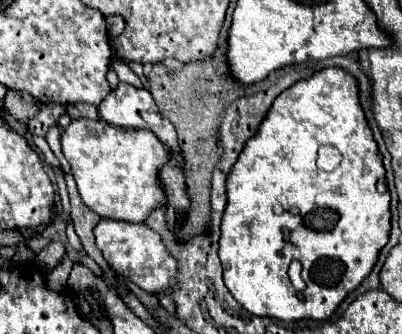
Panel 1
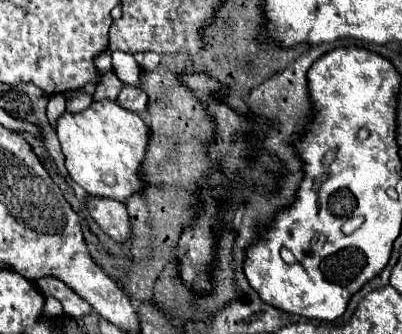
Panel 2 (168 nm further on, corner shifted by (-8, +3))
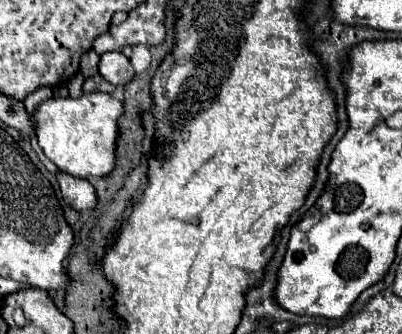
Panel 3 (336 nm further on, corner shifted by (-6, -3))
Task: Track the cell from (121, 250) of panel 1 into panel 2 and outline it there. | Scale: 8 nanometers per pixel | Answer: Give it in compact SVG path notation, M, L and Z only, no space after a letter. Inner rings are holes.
M90 196L86 202L86 208L90 216L98 222L98 226L116 242L130 240L130 222L128 212L122 202L110 200L110 198L96 198Z

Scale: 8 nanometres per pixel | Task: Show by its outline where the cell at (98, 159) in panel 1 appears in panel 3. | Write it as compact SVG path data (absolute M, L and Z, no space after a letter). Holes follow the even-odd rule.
M104 92L82 94L80 98L52 98L38 106L34 120L38 124L38 144L60 172L74 178L106 178L116 166L116 148L120 138L118 118L122 102Z

